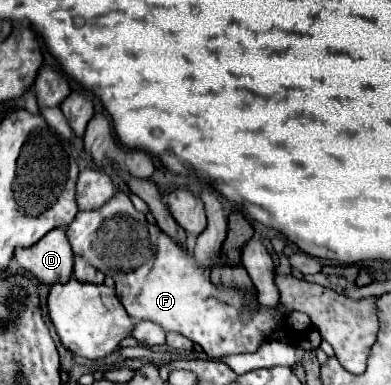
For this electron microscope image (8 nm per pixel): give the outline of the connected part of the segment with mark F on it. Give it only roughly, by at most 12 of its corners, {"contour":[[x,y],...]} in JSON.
{"contour":[[116,192],[66,228],[134,322],[210,358],[286,336]]}

